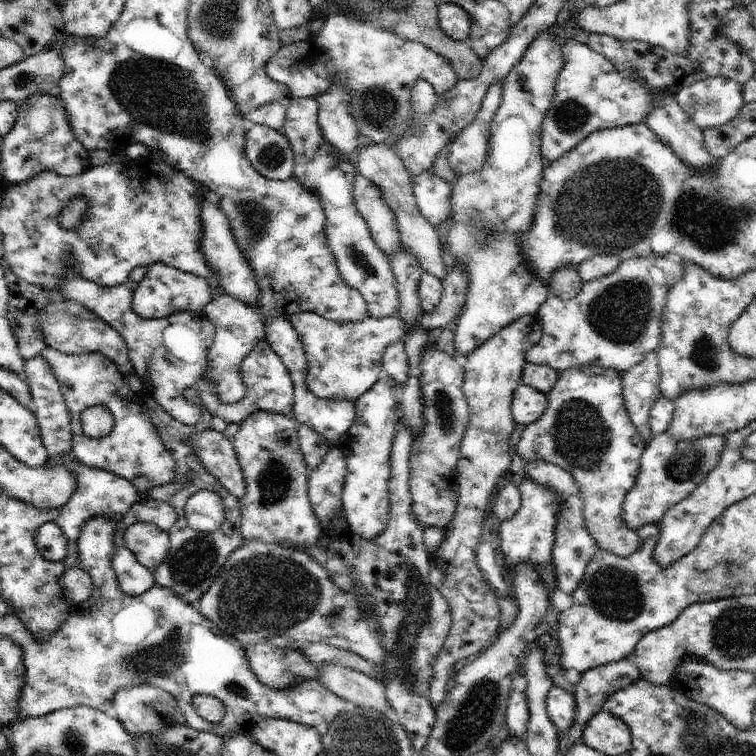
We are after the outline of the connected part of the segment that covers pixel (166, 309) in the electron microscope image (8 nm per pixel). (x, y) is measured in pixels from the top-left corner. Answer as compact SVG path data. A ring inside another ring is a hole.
M155 263L148 267L145 278L133 293L132 307L140 317L159 319L177 312L203 313L204 308L214 299L212 288L206 278L180 270L174 266Z

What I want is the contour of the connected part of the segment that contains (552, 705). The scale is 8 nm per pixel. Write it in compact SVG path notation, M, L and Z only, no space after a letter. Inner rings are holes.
M553 684L546 695L546 704L548 717L556 726L558 734L572 727L577 707L572 693Z

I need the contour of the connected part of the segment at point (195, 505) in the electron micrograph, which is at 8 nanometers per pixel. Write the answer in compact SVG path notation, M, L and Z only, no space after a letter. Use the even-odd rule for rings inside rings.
M198 490L184 505L188 526L199 532L214 532L226 520L222 501L212 490Z

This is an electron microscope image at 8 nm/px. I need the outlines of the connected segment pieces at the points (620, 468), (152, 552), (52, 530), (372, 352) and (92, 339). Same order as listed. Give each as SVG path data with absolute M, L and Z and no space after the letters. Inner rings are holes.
M587 366L570 368L559 374L558 382L547 394L546 412L536 422L526 426L515 449L524 462L548 462L566 470L579 486L586 530L600 550L616 556L632 556L642 540L638 532L630 530L622 518L626 493L634 486L640 470L640 457L646 448L626 410L622 398L622 374L617 370Z
M138 522L127 528L124 544L129 553L136 557L137 562L153 574L166 557L169 536L153 523Z
M47 523L38 528L35 544L38 553L47 562L58 563L66 559L69 542L62 530L53 523Z
M313 312L289 316L290 324L298 333L308 360L306 386L322 400L348 400L355 402L368 392L383 375L382 356L386 346L402 341L408 332L406 322L396 317L377 319L368 317L362 322L334 322Z
M60 299L60 302L46 306L41 315L41 328L43 331L43 346L47 345L66 355L100 352L118 366L123 376L134 373L128 357L126 342L121 338L121 335L106 322L103 322L96 314L76 302Z

